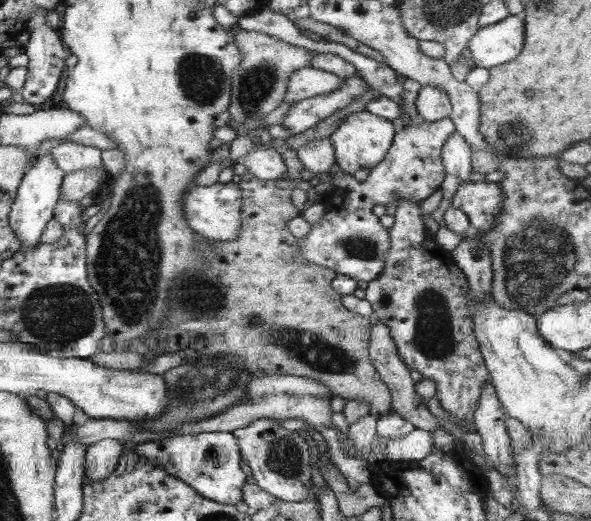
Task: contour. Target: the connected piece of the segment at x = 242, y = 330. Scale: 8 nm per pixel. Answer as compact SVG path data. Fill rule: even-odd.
M247 172L241 176L241 182L238 184L242 193L241 205L241 231L238 238L232 242L216 242L211 238L205 238L199 233L196 233L196 250L201 258L201 267L193 272L187 272L185 276L179 276L177 280L171 281L169 286L169 296L167 303L169 309L165 311L165 319L161 319L161 328L151 333L147 337L147 344L151 351L175 350L175 342L183 342L183 346L203 346L203 350L207 350L207 354L235 354L241 360L241 367L249 370L253 377L263 375L295 375L307 376L314 378L320 384L323 384L333 395L341 396L341 398L355 399L357 401L367 401L369 405L369 414L379 420L382 416L389 415L389 410L392 408L392 394L387 387L387 384L381 380L379 373L373 367L369 358L369 336L371 336L371 322L369 316L358 316L354 312L347 310L341 302L341 295L332 286L332 280L336 277L335 270L331 268L323 268L298 256L298 248L295 246L296 239L292 236L287 228L287 221L299 216L299 208L293 204L292 191L295 186L289 180L260 180Z

